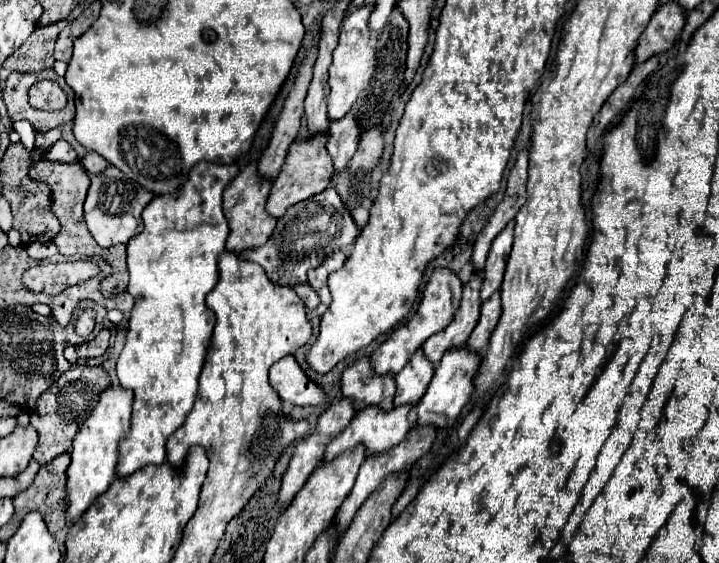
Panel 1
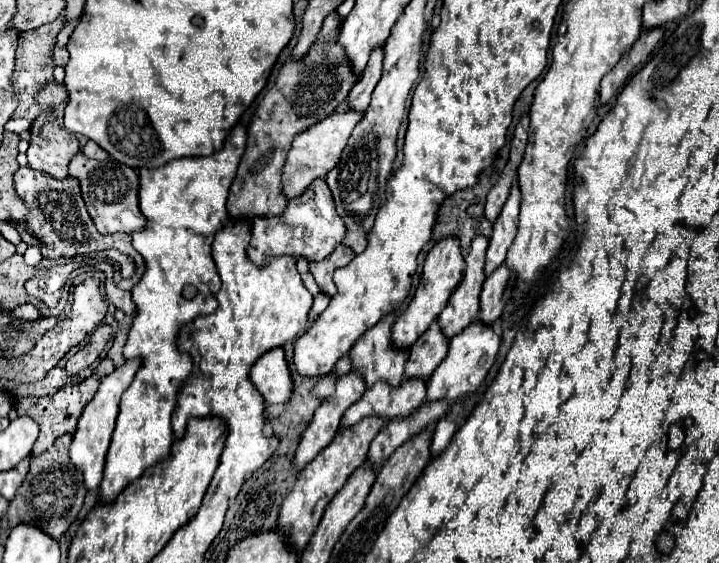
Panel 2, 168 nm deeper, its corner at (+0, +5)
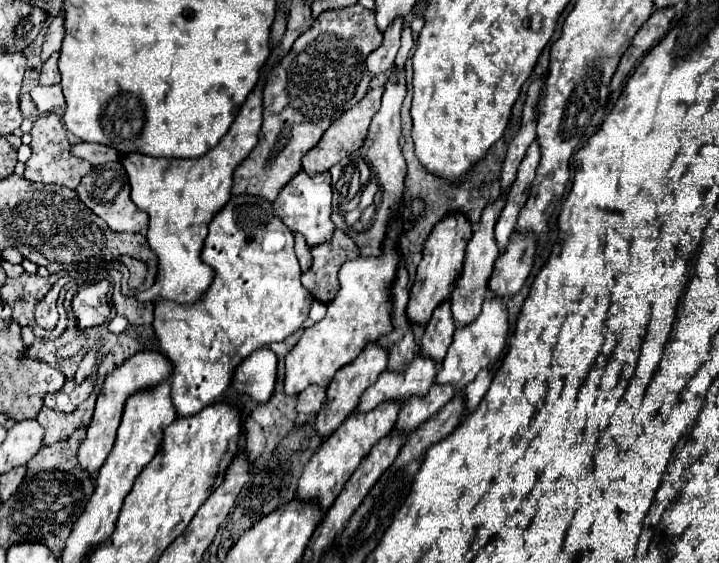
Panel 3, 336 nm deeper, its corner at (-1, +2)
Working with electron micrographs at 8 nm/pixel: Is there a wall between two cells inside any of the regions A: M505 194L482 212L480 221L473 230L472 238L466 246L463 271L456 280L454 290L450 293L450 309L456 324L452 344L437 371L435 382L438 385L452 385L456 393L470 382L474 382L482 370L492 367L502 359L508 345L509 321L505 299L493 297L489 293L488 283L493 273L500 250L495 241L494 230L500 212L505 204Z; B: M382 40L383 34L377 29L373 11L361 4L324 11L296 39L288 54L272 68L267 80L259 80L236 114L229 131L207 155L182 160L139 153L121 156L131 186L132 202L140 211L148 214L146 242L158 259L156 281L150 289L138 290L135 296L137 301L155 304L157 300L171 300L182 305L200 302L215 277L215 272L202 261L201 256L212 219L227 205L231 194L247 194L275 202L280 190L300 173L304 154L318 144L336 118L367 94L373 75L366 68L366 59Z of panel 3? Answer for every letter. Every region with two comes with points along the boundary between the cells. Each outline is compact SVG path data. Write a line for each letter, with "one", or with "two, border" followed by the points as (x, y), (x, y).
A: two, border (488, 292), (484, 296), (480, 312), (475, 319), (467, 324), (456, 325)
B: two, border (265, 81), (262, 86), (262, 120), (257, 141), (235, 168), (231, 193)

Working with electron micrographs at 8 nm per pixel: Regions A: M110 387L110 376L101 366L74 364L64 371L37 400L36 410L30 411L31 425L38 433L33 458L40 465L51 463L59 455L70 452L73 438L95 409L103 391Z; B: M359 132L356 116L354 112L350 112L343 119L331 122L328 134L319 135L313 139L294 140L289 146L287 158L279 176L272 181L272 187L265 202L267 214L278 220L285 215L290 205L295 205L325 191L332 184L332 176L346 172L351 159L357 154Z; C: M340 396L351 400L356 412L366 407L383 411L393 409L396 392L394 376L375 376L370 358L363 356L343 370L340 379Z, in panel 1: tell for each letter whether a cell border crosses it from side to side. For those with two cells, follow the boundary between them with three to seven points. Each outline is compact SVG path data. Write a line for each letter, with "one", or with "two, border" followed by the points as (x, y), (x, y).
A: one
B: two, border (328, 134), (325, 150), (330, 157), (334, 173)
C: one

